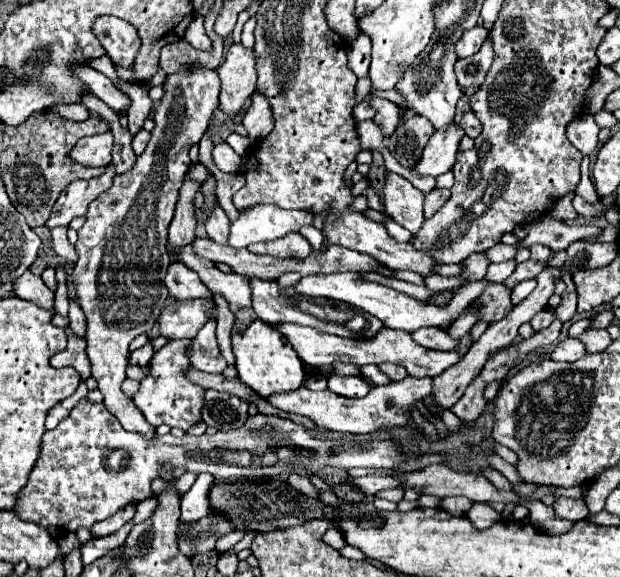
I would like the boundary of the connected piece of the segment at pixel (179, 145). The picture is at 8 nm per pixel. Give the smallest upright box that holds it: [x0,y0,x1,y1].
[73,64,219,438]

